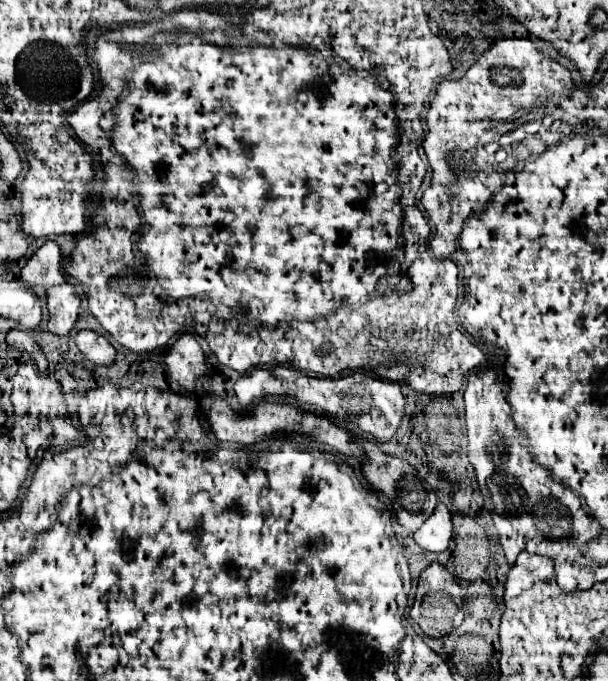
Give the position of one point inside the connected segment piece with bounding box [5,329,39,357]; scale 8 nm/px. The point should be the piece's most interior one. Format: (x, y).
(19, 340)

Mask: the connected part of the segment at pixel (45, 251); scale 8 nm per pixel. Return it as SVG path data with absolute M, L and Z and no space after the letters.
M47 241L21 269L21 279L27 285L61 285L65 283L65 269L63 269L63 255L59 251L59 245L53 241Z

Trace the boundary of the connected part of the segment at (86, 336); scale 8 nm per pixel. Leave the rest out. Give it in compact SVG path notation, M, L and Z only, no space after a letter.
M79 331L75 337L79 351L95 365L113 365L115 361L115 347L99 333L93 331Z

